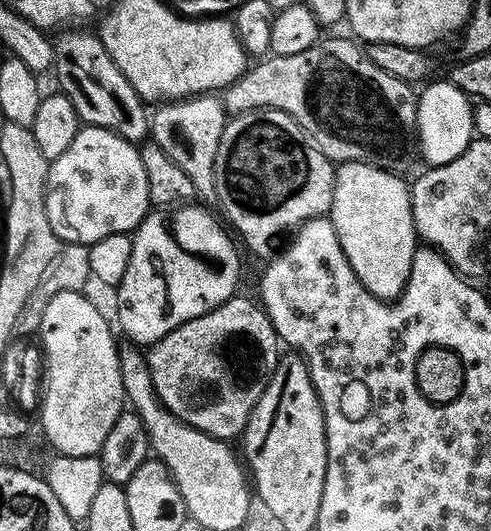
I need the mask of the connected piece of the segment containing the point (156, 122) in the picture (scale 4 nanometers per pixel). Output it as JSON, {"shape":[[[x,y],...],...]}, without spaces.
{"shape":[[[216,94],[190,96],[161,103],[157,108],[160,109],[150,116],[151,139],[166,150],[166,154],[170,154],[174,163],[189,176],[190,182],[194,182],[194,190],[201,201],[215,201],[214,158],[218,158],[218,142],[226,123],[223,99]]]}

